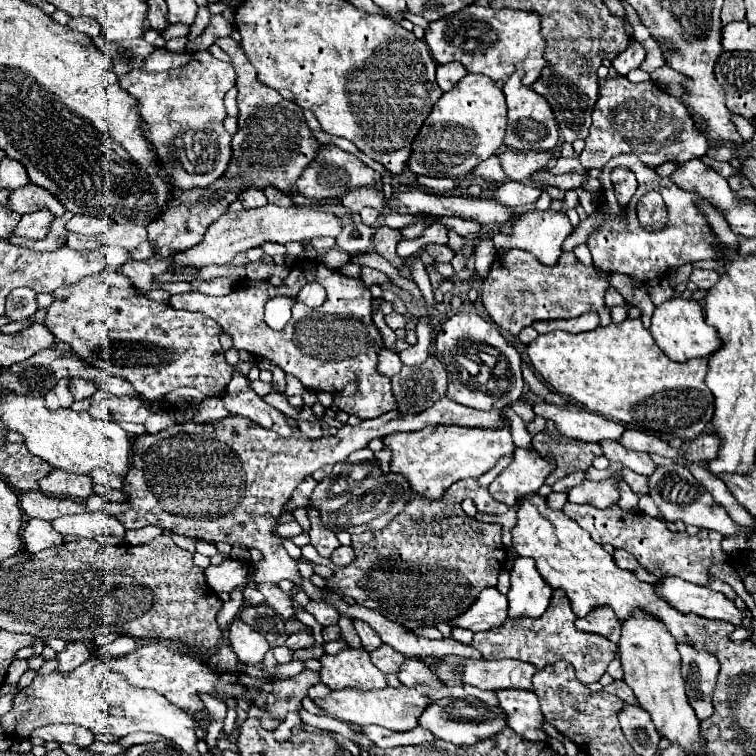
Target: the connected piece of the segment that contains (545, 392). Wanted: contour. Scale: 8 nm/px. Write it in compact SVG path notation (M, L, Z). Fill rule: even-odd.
M523 364L523 378L525 378L525 384L539 396L539 398L543 398L545 402L555 402L555 404L567 404L565 400L563 400L563 396L559 396L557 392L551 392L537 376L535 376L535 372L529 368L529 364Z

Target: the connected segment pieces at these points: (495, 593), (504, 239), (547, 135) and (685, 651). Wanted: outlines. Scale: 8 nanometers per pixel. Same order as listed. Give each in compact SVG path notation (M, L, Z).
M485 588L483 594L479 594L479 598L475 600L475 606L471 606L467 614L455 618L455 622L449 622L449 626L481 632L501 626L505 618L507 618L507 598L497 588Z
M531 210L527 214L521 214L521 216L513 218L511 230L513 230L511 236L505 236L505 234L495 234L493 236L495 250L497 252L499 250L511 250L511 248L527 250L529 254L533 254L535 258L539 258L539 262L543 262L545 266L555 266L557 252L561 250L563 240L573 232L567 214L563 214L563 212L551 212L551 210L543 210L543 212Z
M515 72L503 84L503 94L505 94L505 100L507 100L507 112L509 112L507 132L505 132L503 144L509 150L517 150L517 152L553 150L559 142L559 128L555 124L553 112L551 112L551 108L549 108L549 104L543 96L535 94L531 88L521 84L521 76L523 76L521 72Z
M679 642L677 648L683 658L681 676L687 686L689 704L693 706L697 718L705 720L713 714L711 698L719 674L719 660L715 658L715 654L707 650L695 650L691 642L689 644Z

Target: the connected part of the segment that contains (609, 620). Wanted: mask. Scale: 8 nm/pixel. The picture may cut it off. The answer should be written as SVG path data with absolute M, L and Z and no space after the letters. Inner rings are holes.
M599 606L599 610L593 610L591 614L587 614L587 618L577 618L575 626L583 632L593 632L611 638L615 644L621 636L621 624L609 606Z

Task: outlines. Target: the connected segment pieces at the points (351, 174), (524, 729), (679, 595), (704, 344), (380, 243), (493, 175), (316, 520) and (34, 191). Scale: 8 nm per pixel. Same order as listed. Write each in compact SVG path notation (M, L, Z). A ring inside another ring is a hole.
M321 146L315 160L303 170L301 178L297 180L297 190L311 198L311 200L323 200L323 198L341 198L347 190L361 188L361 186L375 186L375 182L381 180L381 174L371 170L367 164L363 164L357 156L337 148L337 146Z
M497 690L499 706L509 714L507 726L527 740L547 740L547 734L539 730L543 714L539 700L529 690Z
M663 578L655 586L657 586L657 592L671 606L675 606L679 612L693 612L693 614L709 618L709 620L725 620L725 622L731 622L737 628L753 628L753 614L751 614L751 610L739 610L733 600L729 600L727 596L723 596L719 592L713 592L707 586L695 586L691 582L683 582L681 578Z
M667 300L661 306L657 306L653 320L651 320L651 334L655 340L655 346L673 362L687 362L691 358L707 358L719 348L719 334L715 334L715 328L711 328L705 318L703 310L695 300Z
M381 224L381 226L375 230L375 234L373 234L373 246L375 246L375 250L377 250L389 264L393 264L395 268L407 266L405 258L399 258L397 252L395 252L395 248L397 248L397 244L399 244L401 240L403 240L401 230L399 230L399 228L389 228L389 226L385 226L385 224Z
M491 156L489 160L485 160L483 164L477 166L477 170L471 172L473 176L477 178L487 178L487 180L493 180L497 184L503 184L507 180L507 174L503 172L503 168L499 168L499 158L497 156Z
M307 508L309 512L309 520L311 520L311 530L309 530L309 536L311 536L311 546L321 554L321 556L331 556L335 548L339 548L339 540L335 536L335 532L327 530L323 524L321 524L321 516L319 516L319 510L317 508Z
M27 184L23 188L13 190L9 194L9 206L17 214L31 214L35 210L49 210L53 216L65 214L65 208L61 206L61 202L51 192L35 186L35 184Z

